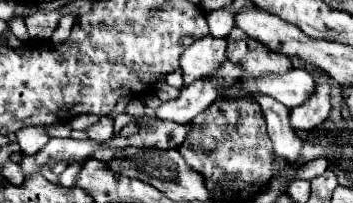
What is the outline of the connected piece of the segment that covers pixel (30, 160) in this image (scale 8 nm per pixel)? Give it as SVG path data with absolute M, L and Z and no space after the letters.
M53 137L35 155L23 155L19 161L19 167L21 167L23 175L33 175L33 173L41 173L43 169L53 169L57 163L67 163L67 165L83 163L97 149L103 149L103 147L105 147L105 143L93 141L93 139L77 141L71 137L69 139Z

